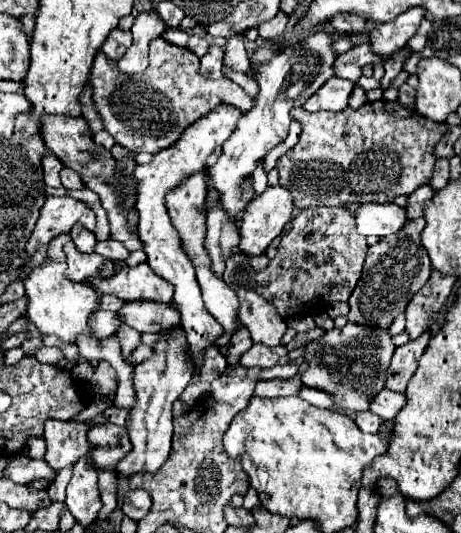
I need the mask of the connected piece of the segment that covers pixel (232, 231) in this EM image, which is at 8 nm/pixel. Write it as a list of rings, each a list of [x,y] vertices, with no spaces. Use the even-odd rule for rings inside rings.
[[[213,208],[207,216],[207,238],[205,238],[205,248],[211,256],[213,262],[213,272],[219,276],[223,274],[225,268],[225,258],[231,254],[231,250],[239,244],[239,228],[221,212],[221,208]]]

